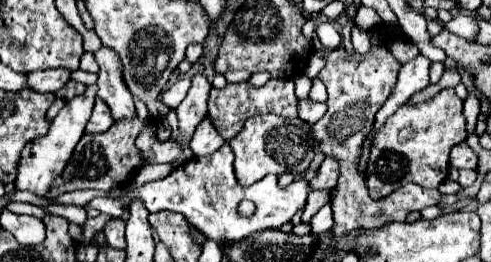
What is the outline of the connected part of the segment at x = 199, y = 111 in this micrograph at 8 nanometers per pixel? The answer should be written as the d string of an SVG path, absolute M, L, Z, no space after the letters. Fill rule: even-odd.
M195 75L191 79L191 89L185 97L185 101L177 107L177 117L179 117L179 127L181 127L181 137L177 139L183 147L185 153L175 161L175 165L185 163L189 157L193 157L191 149L189 149L189 141L193 137L195 127L201 123L201 119L207 115L207 99L209 99L209 91L211 91L211 83L207 81L205 75Z

